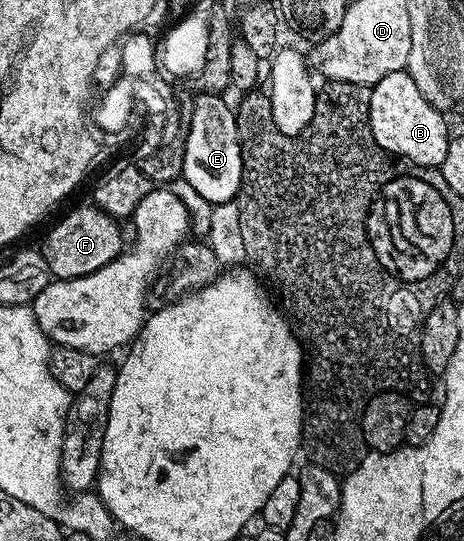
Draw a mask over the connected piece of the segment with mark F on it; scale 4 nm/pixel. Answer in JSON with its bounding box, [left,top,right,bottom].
[41,205,125,279]

